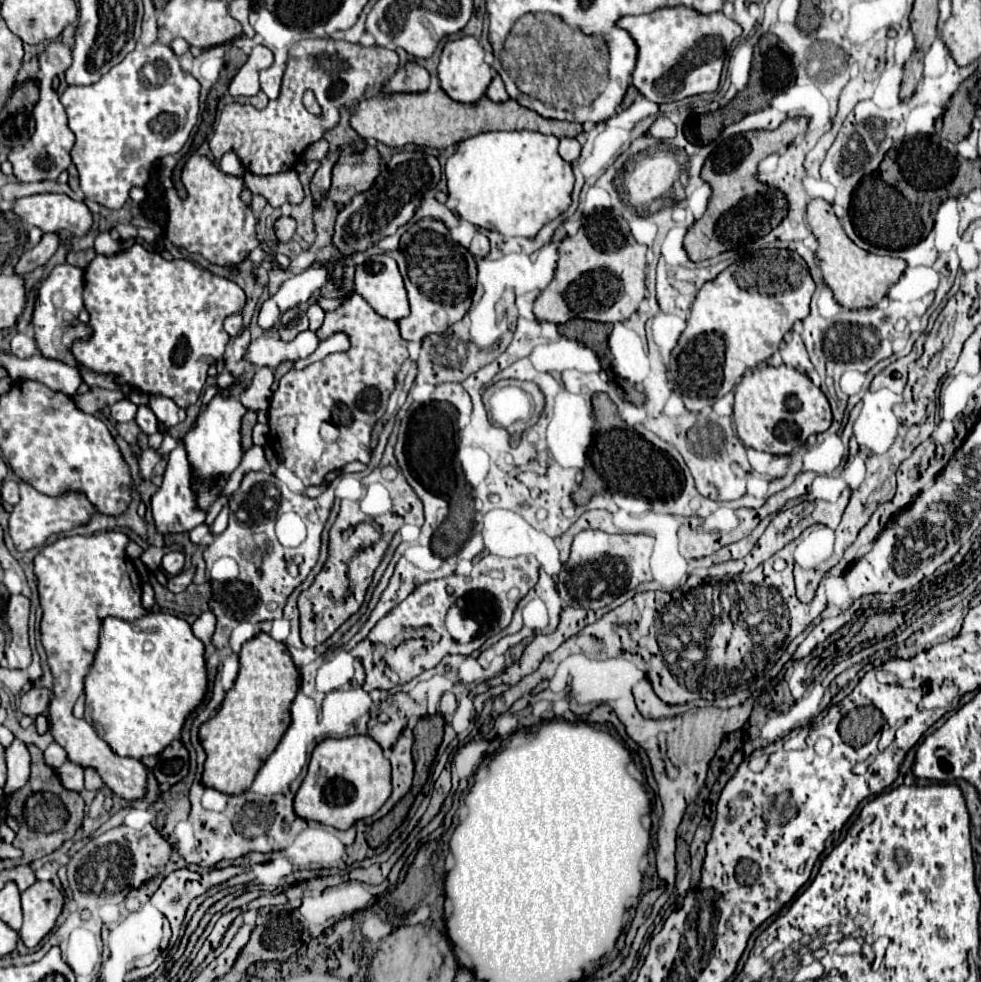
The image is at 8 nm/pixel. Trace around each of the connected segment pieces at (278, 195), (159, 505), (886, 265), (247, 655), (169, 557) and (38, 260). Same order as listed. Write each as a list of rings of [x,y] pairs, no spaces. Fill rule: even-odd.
[[[294,169],[264,177],[246,173],[244,181],[252,193],[262,195],[272,207],[282,207],[284,203],[298,205],[302,201],[302,187],[298,181],[298,173]]]
[[[178,445],[174,451],[168,455],[168,467],[164,473],[164,483],[152,497],[152,517],[154,517],[154,527],[160,535],[168,533],[186,533],[204,523],[206,513],[196,511],[194,505],[194,493],[190,489],[190,463],[184,451],[184,445]]]
[[[812,199],[808,203],[806,219],[808,219],[808,225],[810,225],[812,233],[818,237],[816,255],[818,255],[818,261],[820,261],[820,269],[822,269],[824,281],[832,289],[836,301],[842,307],[846,307],[846,309],[874,307],[876,303],[880,303],[888,295],[888,289],[904,273],[906,261],[904,259],[896,259],[896,257],[872,255],[872,253],[866,253],[864,249],[860,249],[846,235],[846,231],[840,225],[836,213],[832,211],[832,205],[828,201],[824,201],[824,199]]]
[[[260,633],[240,651],[240,673],[218,713],[200,727],[206,751],[202,783],[228,795],[250,789],[258,769],[276,749],[290,725],[290,705],[298,693],[298,669],[284,643]]]
[[[180,551],[166,553],[164,559],[162,559],[162,569],[164,569],[168,575],[178,575],[178,573],[182,573],[182,569],[184,569],[184,555],[182,555]]]
[[[46,233],[36,247],[24,251],[24,255],[20,257],[18,265],[14,267],[14,273],[16,273],[18,277],[24,277],[26,273],[34,271],[36,267],[42,267],[42,265],[52,257],[52,253],[56,251],[58,245],[60,245],[58,233]]]

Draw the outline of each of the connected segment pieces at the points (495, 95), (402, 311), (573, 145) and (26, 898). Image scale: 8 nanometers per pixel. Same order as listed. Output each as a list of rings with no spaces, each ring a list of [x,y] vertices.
[[[494,71],[494,77],[492,77],[492,83],[490,83],[488,91],[486,91],[486,97],[490,101],[494,101],[494,103],[504,103],[504,101],[510,99],[506,89],[504,89],[504,83],[502,83],[502,79],[500,79],[500,75],[496,71]]]
[[[372,255],[364,263],[356,265],[356,293],[362,295],[368,305],[384,319],[398,321],[408,317],[406,287],[400,277],[396,261],[386,255]]]
[[[570,137],[560,139],[560,157],[568,163],[576,163],[580,157],[580,143]]]
[[[36,881],[22,893],[24,925],[20,939],[26,947],[36,947],[56,925],[64,907],[64,893],[52,881]]]

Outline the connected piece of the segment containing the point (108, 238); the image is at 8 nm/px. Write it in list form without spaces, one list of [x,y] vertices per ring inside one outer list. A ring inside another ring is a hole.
[[[100,233],[100,235],[98,235],[98,239],[96,239],[94,249],[96,249],[96,253],[98,253],[98,255],[106,255],[106,257],[110,257],[110,255],[114,255],[114,253],[118,253],[118,251],[120,251],[118,241],[114,241],[110,233]]]

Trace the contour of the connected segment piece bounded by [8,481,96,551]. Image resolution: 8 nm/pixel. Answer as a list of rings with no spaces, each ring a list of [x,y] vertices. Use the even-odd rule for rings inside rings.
[[[20,481],[20,495],[22,495],[22,499],[18,505],[14,505],[14,509],[10,513],[10,523],[8,523],[12,541],[18,551],[42,547],[50,535],[58,535],[58,533],[70,531],[76,525],[88,523],[90,517],[96,513],[92,509],[92,505],[88,505],[88,501],[82,493],[68,493],[64,497],[48,497],[48,495],[38,493],[28,483]]]

